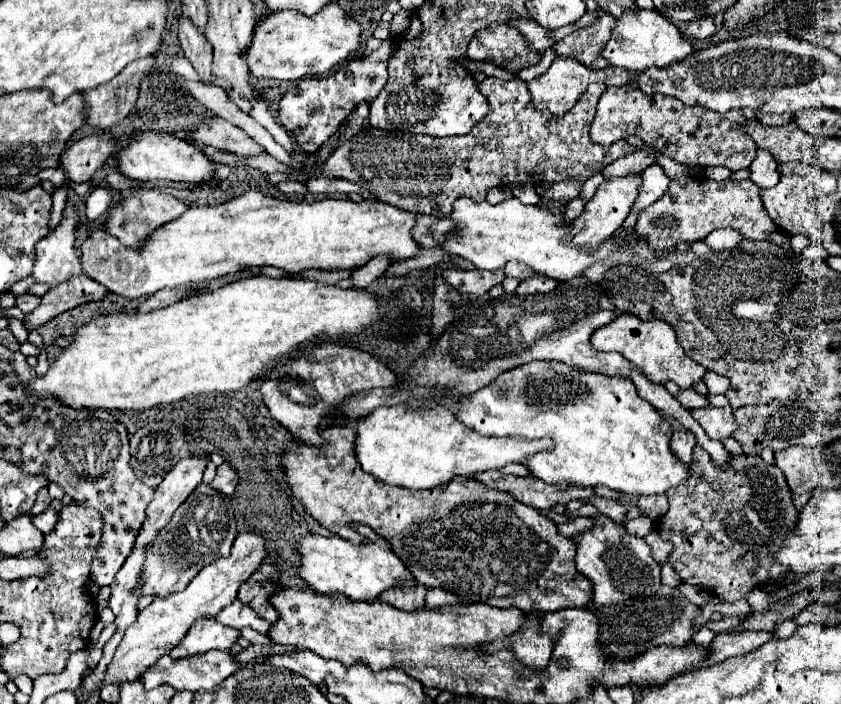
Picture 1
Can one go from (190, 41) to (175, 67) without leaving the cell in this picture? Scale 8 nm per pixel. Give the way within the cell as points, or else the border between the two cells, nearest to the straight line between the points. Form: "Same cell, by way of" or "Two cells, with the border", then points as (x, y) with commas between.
Two cells, with the border (181, 54), (193, 66), (193, 69), (197, 72), (197, 77), (199, 77), (199, 81)

